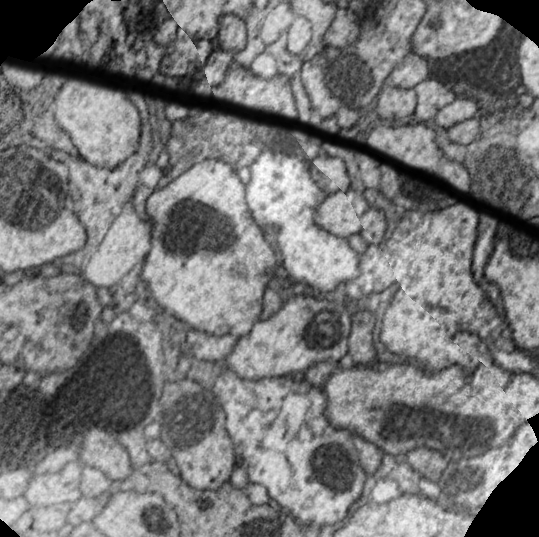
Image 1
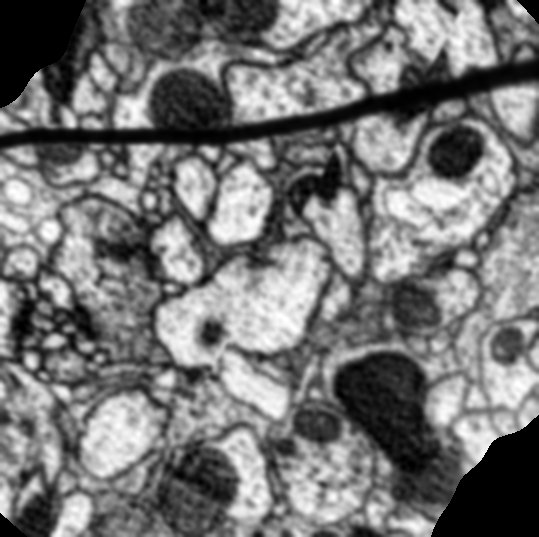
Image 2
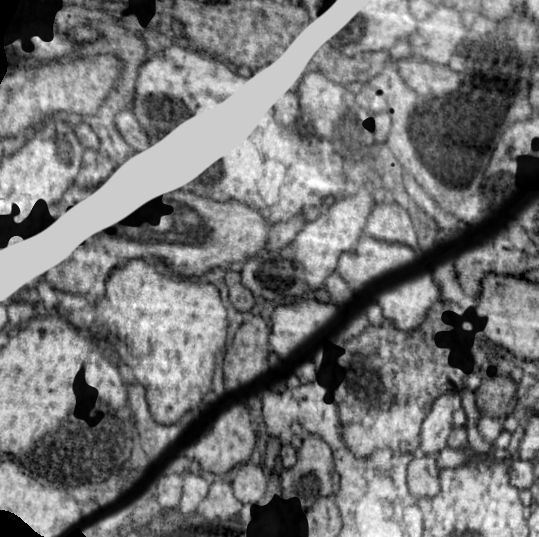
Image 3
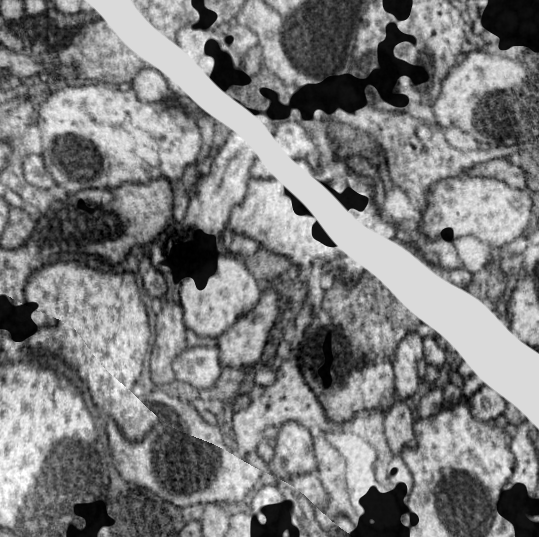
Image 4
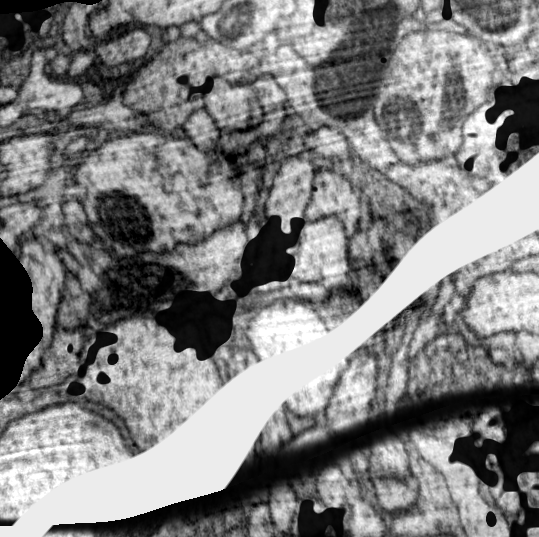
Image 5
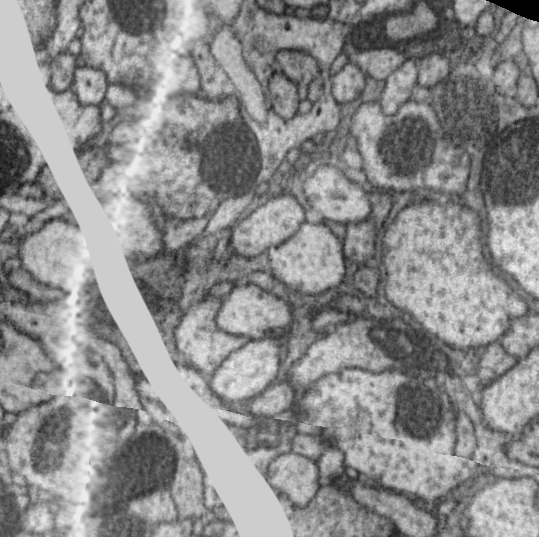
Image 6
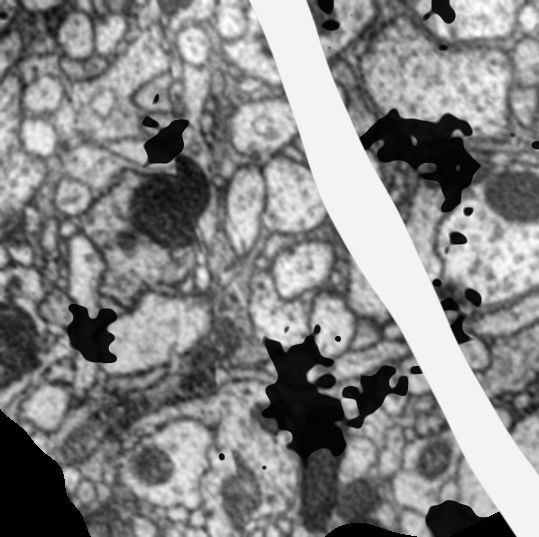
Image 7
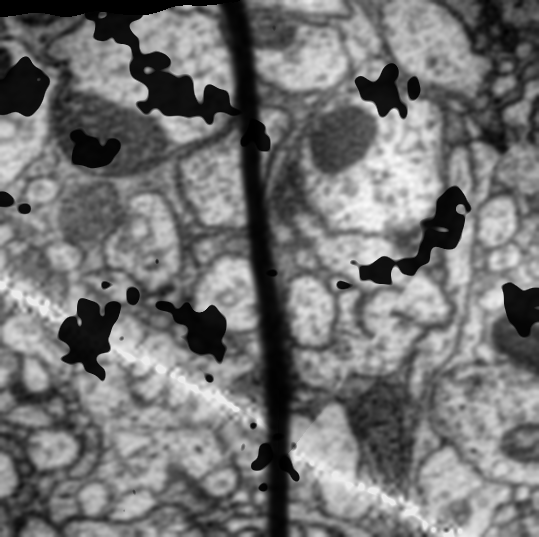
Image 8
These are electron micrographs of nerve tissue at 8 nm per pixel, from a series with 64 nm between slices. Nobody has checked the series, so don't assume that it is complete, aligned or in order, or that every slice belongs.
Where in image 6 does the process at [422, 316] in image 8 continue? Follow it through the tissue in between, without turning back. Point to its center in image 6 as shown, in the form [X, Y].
[245, 372]

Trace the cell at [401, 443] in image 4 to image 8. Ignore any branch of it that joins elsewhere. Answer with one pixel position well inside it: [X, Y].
[221, 483]

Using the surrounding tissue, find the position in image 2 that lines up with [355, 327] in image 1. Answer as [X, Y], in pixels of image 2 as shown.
[302, 160]

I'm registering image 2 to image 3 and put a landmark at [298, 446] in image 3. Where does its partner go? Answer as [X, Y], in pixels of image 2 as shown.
[101, 156]

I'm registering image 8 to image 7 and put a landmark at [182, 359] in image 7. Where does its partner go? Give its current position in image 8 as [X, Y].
[362, 447]

